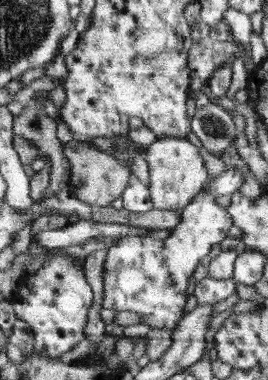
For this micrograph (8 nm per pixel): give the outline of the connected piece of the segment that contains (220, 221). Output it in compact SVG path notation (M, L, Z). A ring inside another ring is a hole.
M210 176L201 193L183 208L182 221L164 239L134 235L122 236L114 242L105 262L104 308L116 313L136 312L142 316L143 323L154 330L165 330L171 334L177 330L185 316L188 286L194 270L216 244L226 240L234 226L228 210L216 204L215 196L208 190L212 179L216 176Z

